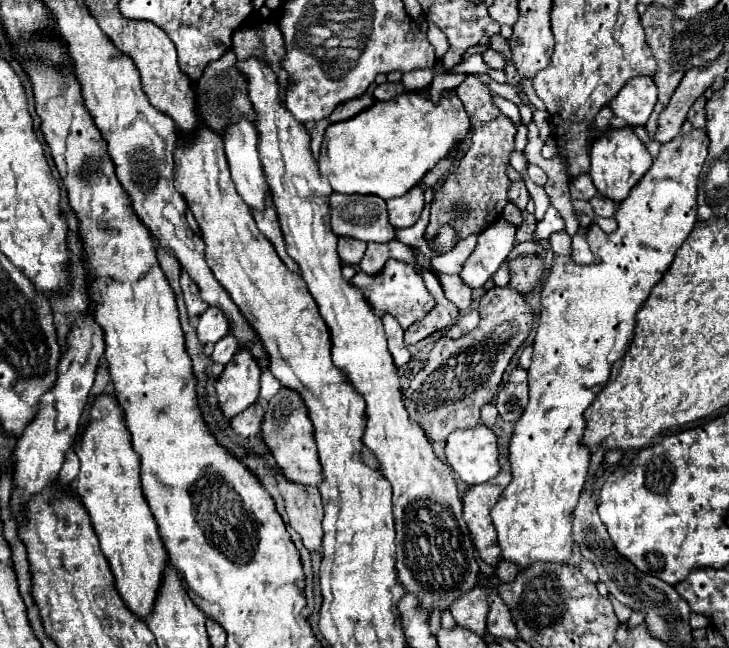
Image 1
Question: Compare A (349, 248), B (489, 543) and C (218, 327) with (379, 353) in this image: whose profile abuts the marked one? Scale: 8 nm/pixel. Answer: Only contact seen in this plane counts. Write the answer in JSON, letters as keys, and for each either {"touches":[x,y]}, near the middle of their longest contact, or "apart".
{"A":{"touches":[337,251]},"B":{"touches":[465,522]},"C":"apart"}

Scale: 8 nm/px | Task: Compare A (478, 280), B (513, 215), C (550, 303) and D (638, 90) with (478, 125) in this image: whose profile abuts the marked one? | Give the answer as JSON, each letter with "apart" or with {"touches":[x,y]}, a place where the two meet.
{"A":{"touches":[489,224]},"B":{"touches":[503,208]},"C":"apart","D":"apart"}

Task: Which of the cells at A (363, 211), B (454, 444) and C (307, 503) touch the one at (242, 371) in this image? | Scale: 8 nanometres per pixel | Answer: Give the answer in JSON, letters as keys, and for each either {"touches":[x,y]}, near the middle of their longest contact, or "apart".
{"A":"apart","B":"apart","C":"apart"}

